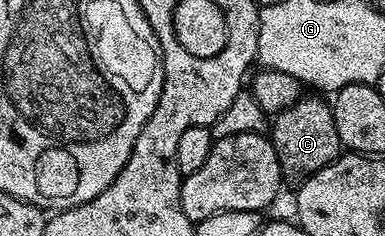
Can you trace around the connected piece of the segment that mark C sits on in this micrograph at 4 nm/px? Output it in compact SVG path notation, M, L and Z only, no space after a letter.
M303 96L299 101L276 115L271 122L273 134L271 141L275 152L279 156L279 168L281 177L286 183L300 184L306 178L310 178L319 168L331 164L342 153L343 147L339 140L339 132L335 132L335 120L328 101L324 97Z

